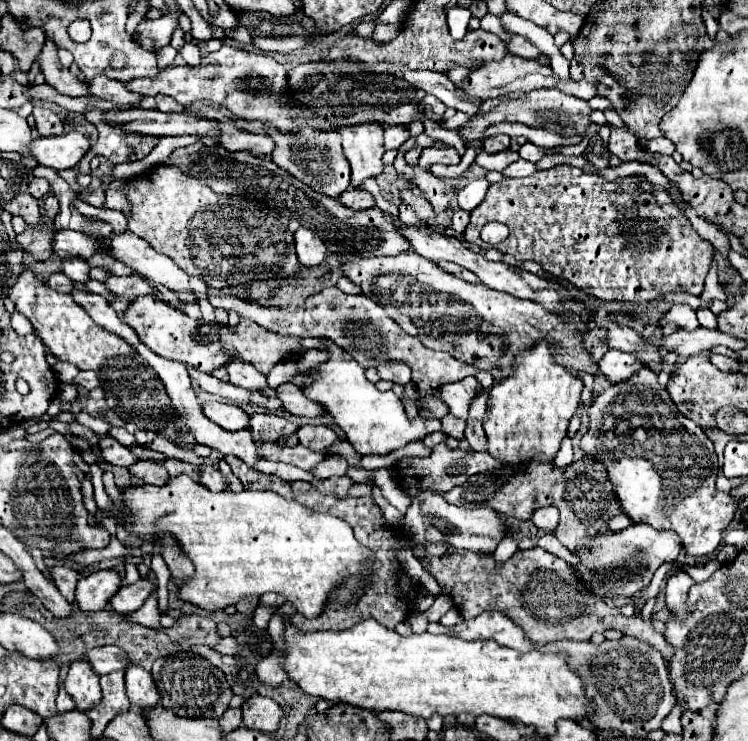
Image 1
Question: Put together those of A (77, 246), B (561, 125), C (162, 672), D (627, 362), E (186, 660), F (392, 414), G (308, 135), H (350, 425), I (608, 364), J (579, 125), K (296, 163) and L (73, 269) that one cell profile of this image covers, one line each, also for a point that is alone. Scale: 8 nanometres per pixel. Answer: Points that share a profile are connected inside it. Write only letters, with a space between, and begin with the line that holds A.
A
B J
C E
D I
F H
G K
L

